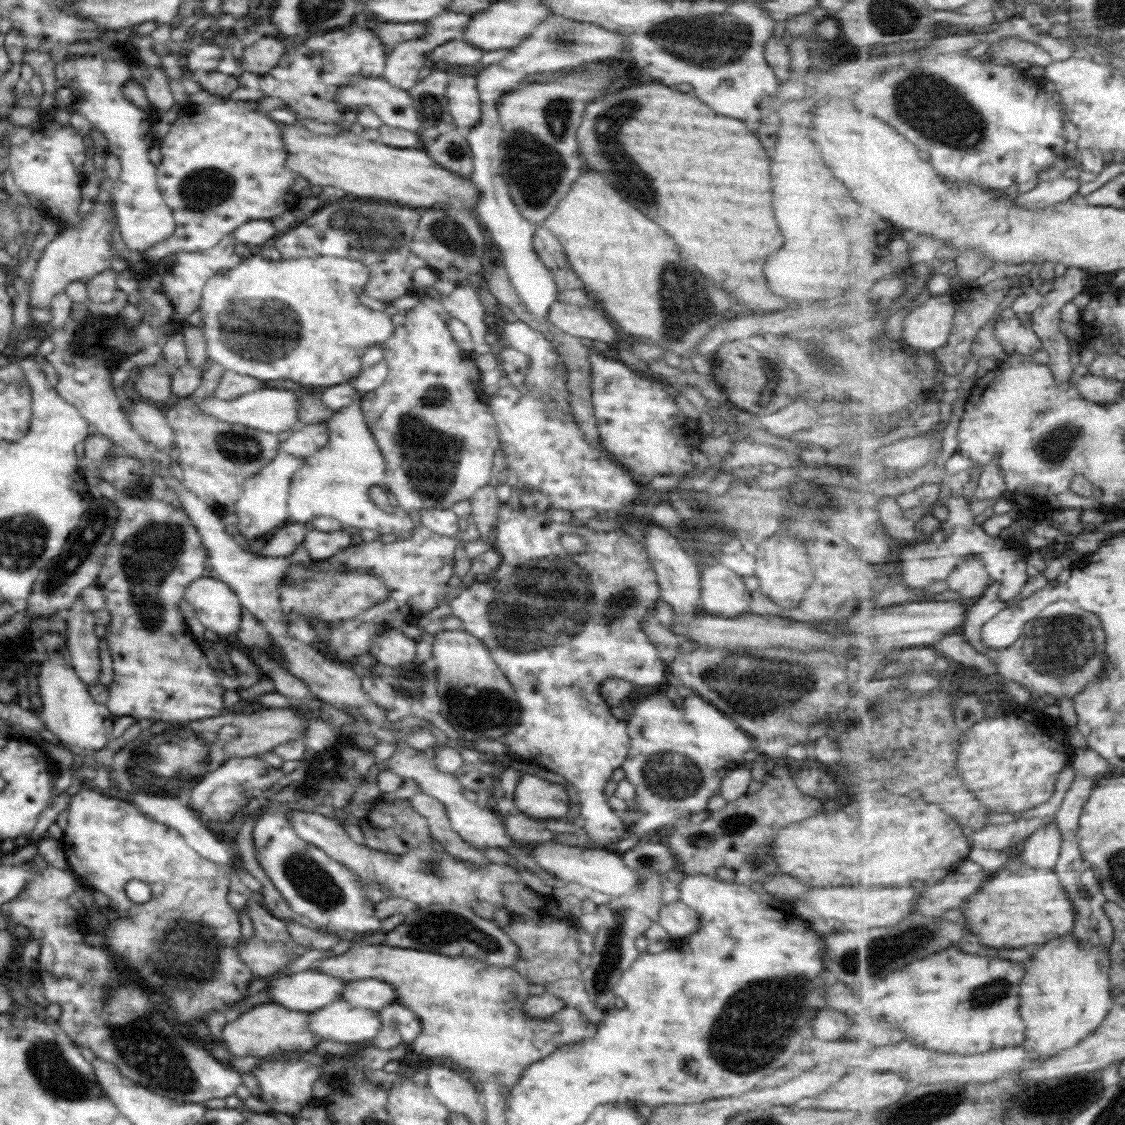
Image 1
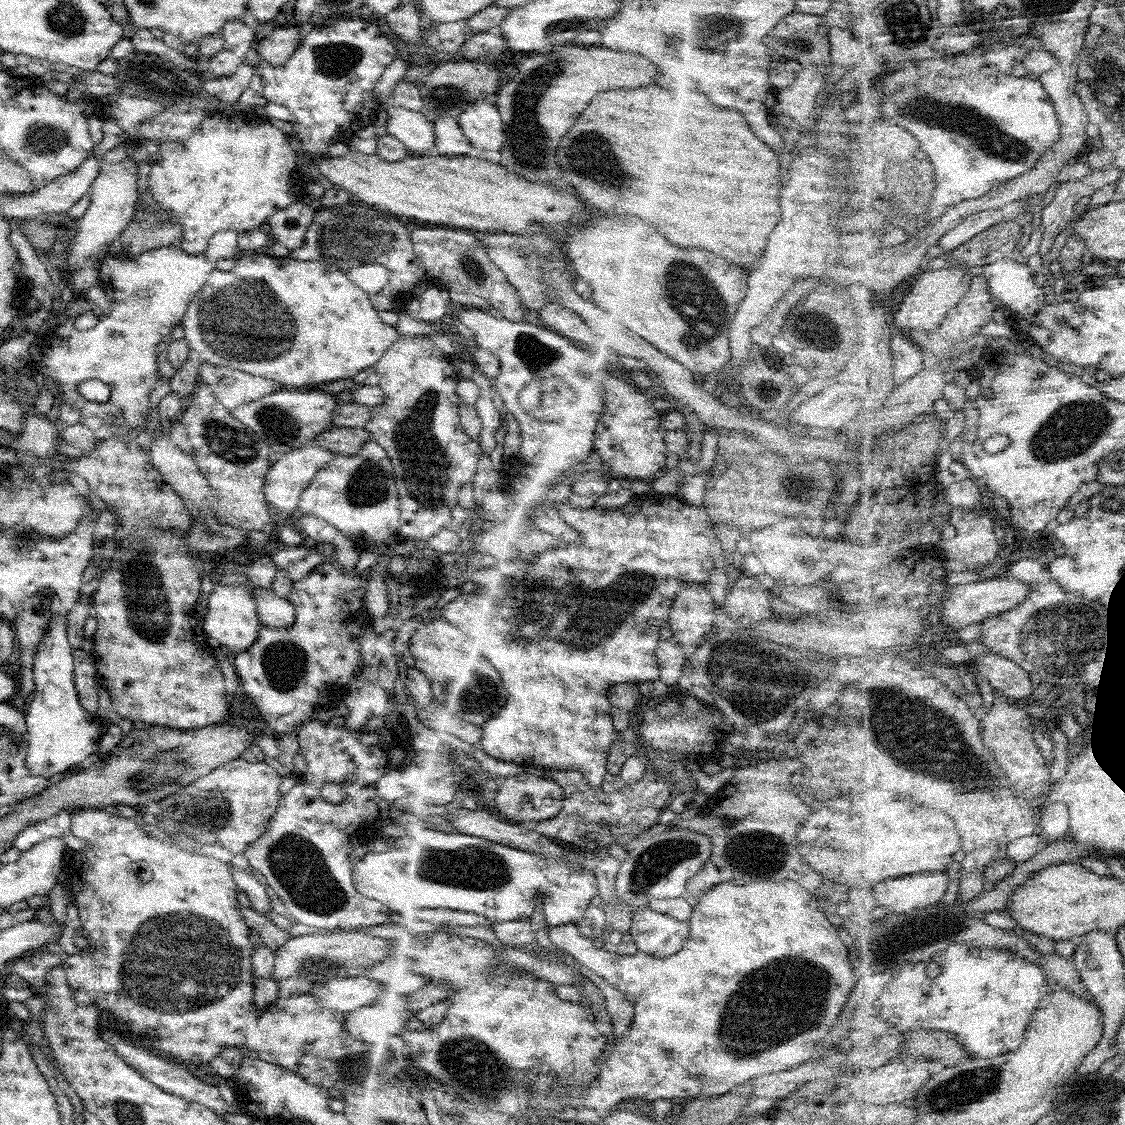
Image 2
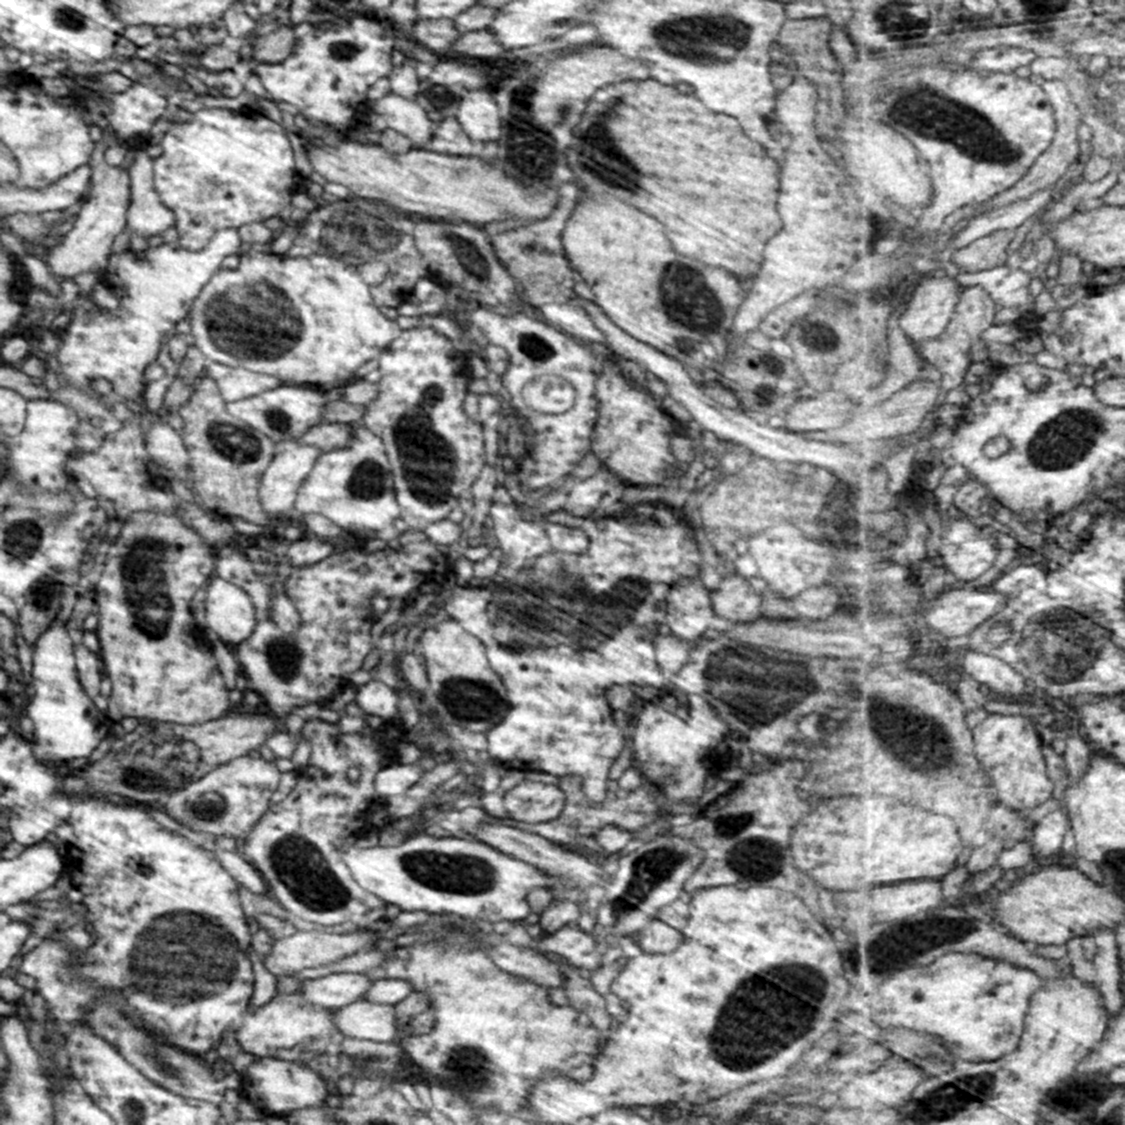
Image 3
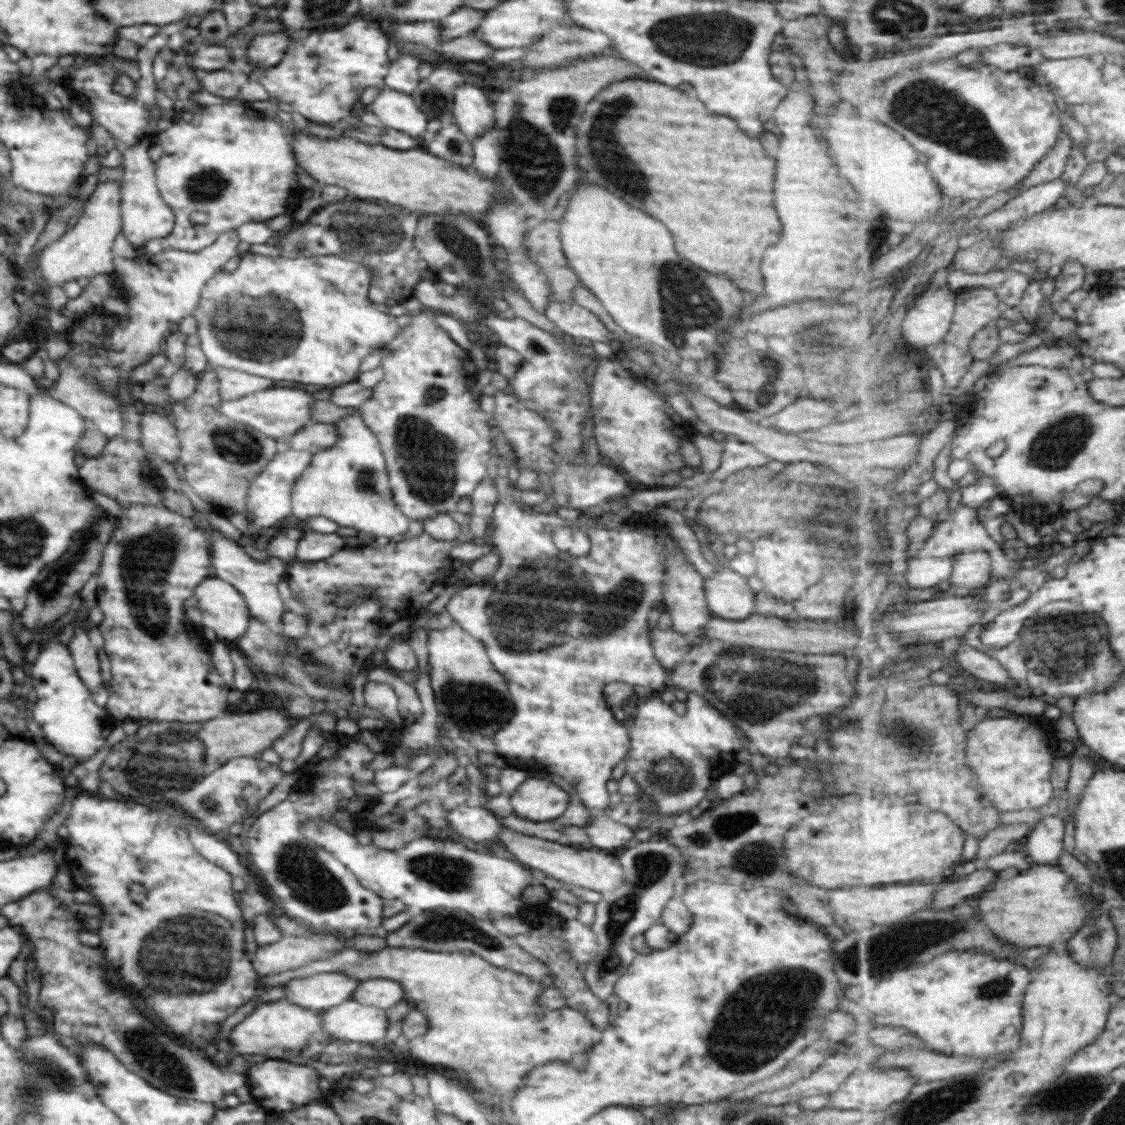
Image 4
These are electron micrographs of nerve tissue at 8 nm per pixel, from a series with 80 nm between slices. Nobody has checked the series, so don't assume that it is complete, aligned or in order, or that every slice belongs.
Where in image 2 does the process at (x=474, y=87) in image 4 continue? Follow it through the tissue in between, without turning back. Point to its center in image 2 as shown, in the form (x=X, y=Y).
(x=481, y=126)

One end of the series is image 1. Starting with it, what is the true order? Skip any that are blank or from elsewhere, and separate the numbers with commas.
1, 4, 3, 2

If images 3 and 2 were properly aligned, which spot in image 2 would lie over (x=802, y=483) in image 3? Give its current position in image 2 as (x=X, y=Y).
(x=803, y=478)

